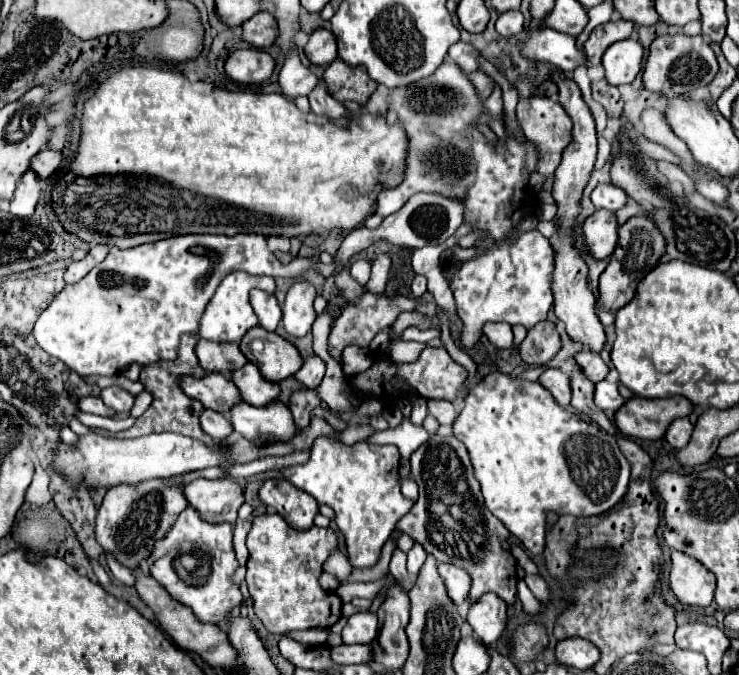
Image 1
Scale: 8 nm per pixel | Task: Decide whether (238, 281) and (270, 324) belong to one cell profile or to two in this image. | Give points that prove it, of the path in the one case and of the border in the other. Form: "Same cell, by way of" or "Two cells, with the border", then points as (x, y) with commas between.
Two cells, with the border (258, 325), (258, 319), (256, 319), (256, 314), (253, 312), (253, 307), (250, 303), (250, 293), (254, 289), (259, 289), (260, 291), (274, 294)

